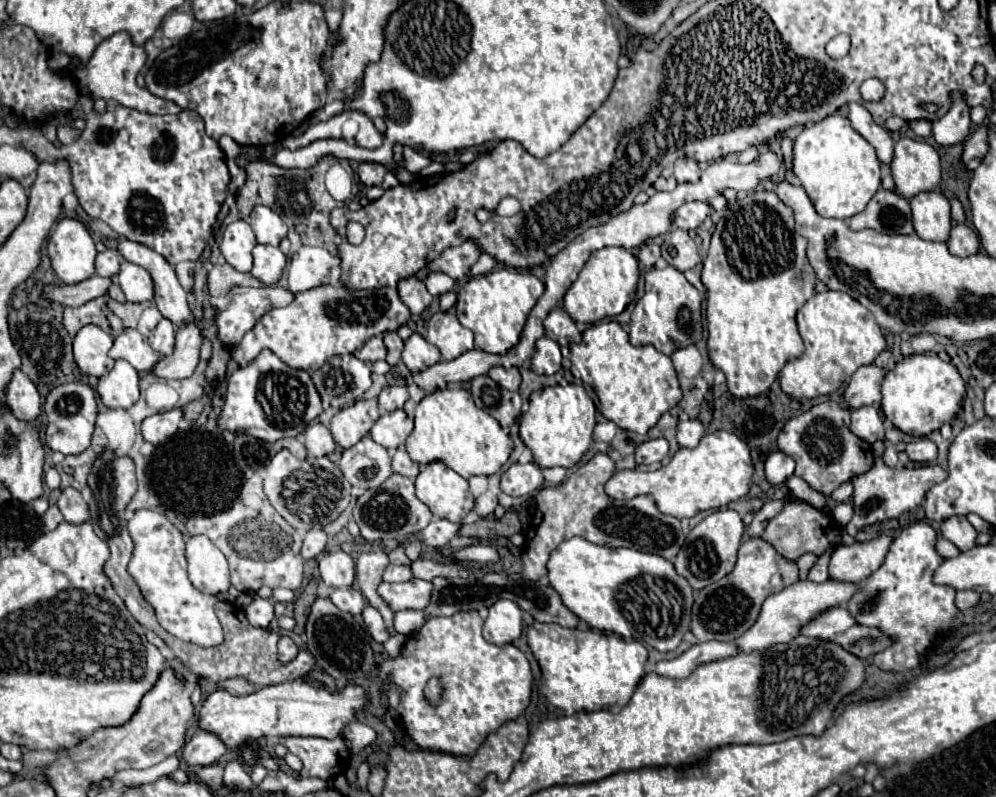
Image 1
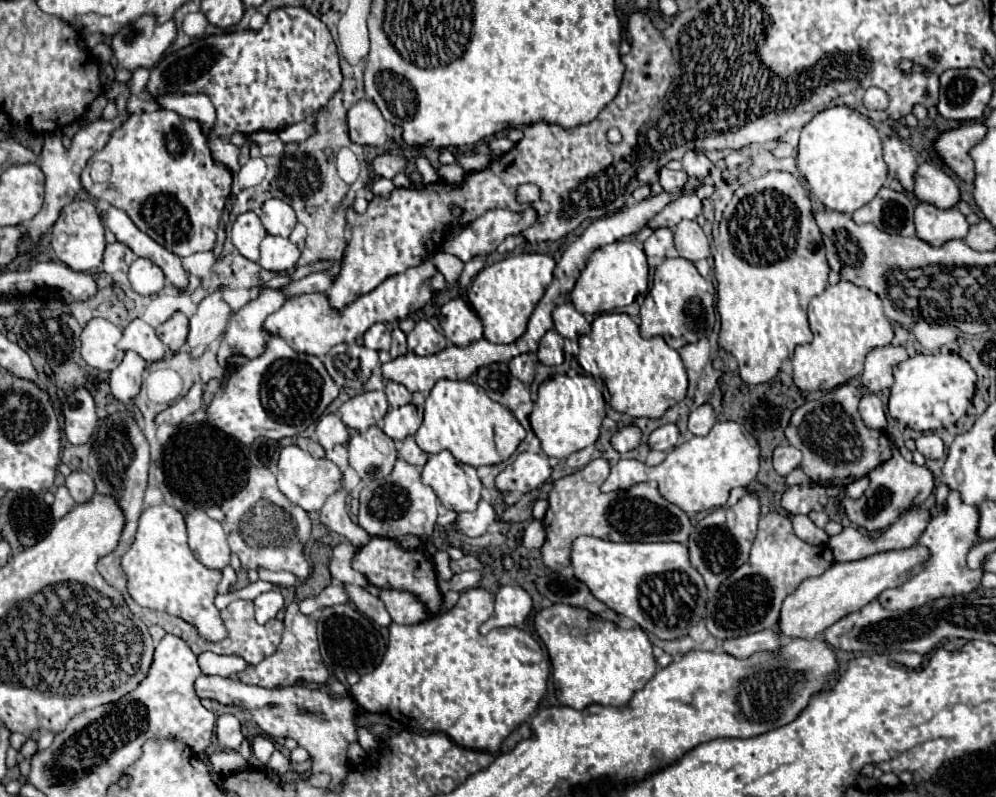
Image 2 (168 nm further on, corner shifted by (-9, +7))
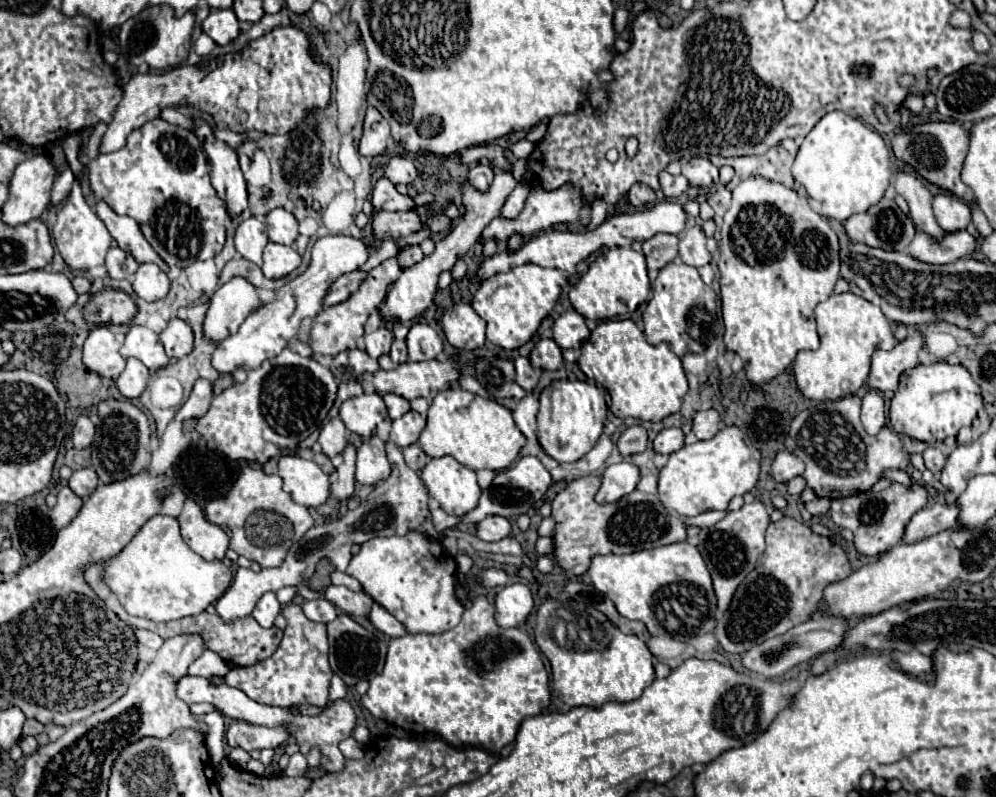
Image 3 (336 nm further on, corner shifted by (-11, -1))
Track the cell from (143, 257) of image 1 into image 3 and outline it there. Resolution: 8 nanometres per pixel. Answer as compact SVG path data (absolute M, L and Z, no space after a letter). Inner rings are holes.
M106 201L96 203L96 215L106 223L110 235L116 239L118 247L128 251L138 263L156 263L160 269L168 271L168 265L160 259L160 255L150 247L150 243L144 239L138 223L132 217L114 213Z

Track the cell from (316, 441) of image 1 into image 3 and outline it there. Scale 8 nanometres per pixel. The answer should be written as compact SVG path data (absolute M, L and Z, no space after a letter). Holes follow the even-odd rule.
M334 417L330 419L322 431L320 431L320 437L318 437L318 443L322 447L322 451L328 455L328 457L334 457L338 453L344 451L344 447L348 445L348 431L342 423L340 417Z

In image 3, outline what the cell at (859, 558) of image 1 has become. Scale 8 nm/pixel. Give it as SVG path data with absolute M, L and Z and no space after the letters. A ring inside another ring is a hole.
M934 503L918 511L904 533L904 543L916 543L920 539L926 539L930 535L936 535L944 529L950 529L958 521L960 507L958 503Z

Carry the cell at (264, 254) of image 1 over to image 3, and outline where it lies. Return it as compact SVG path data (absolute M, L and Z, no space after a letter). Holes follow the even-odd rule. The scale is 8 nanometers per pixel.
M268 243L263 251L262 271L268 279L280 279L292 273L302 263L300 255L286 245Z

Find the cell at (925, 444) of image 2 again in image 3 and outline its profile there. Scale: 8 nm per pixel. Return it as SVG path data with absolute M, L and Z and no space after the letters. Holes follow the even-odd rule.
M928 447L928 449L924 451L924 463L926 463L926 469L928 469L928 471L932 471L934 475L938 475L938 473L942 471L944 463L946 463L946 457L944 457L944 453L942 453L940 449Z

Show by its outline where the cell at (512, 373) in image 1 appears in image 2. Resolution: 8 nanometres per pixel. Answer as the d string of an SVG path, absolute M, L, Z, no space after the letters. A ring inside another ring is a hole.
M526 353L526 355L518 355L514 357L508 367L510 367L510 373L520 379L524 385L530 385L534 381L534 369L536 369L536 355L534 353Z

